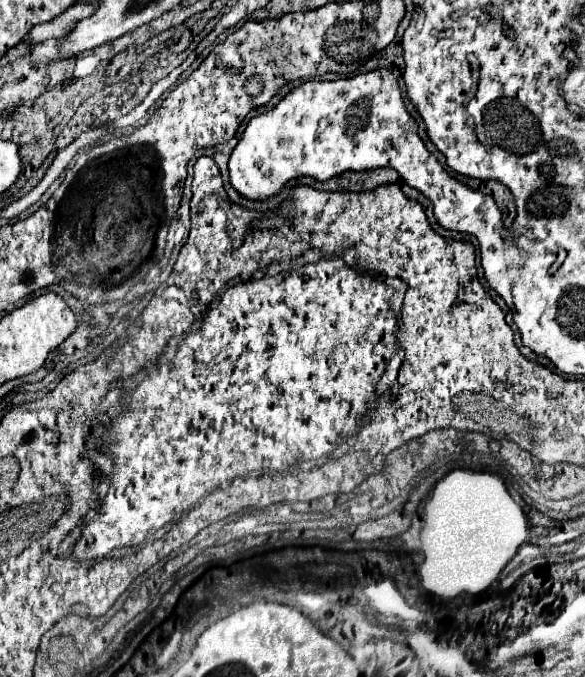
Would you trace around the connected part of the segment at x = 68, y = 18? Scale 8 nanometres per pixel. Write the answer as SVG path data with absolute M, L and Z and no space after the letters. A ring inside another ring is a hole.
M97 3L69 7L67 11L57 15L53 21L41 23L39 27L35 27L35 31L31 31L31 35L27 35L27 39L23 39L23 45L37 45L47 39L61 39L75 27L75 23L79 23L79 19L89 17L95 11L95 7L97 7Z

